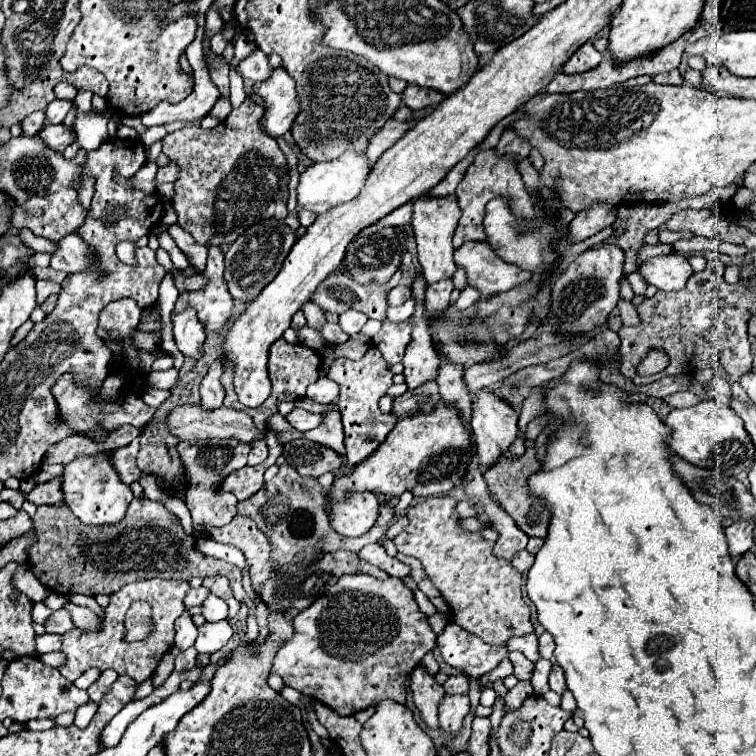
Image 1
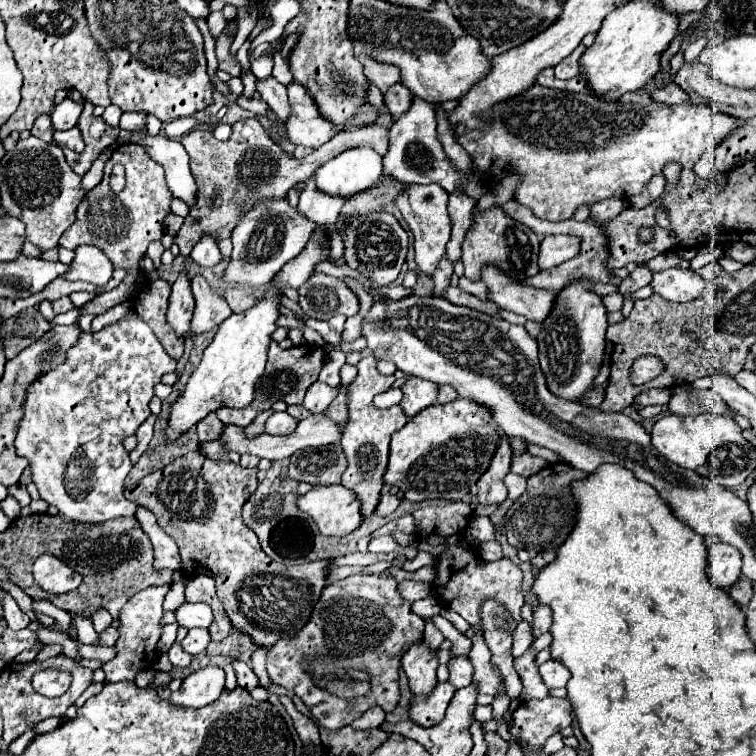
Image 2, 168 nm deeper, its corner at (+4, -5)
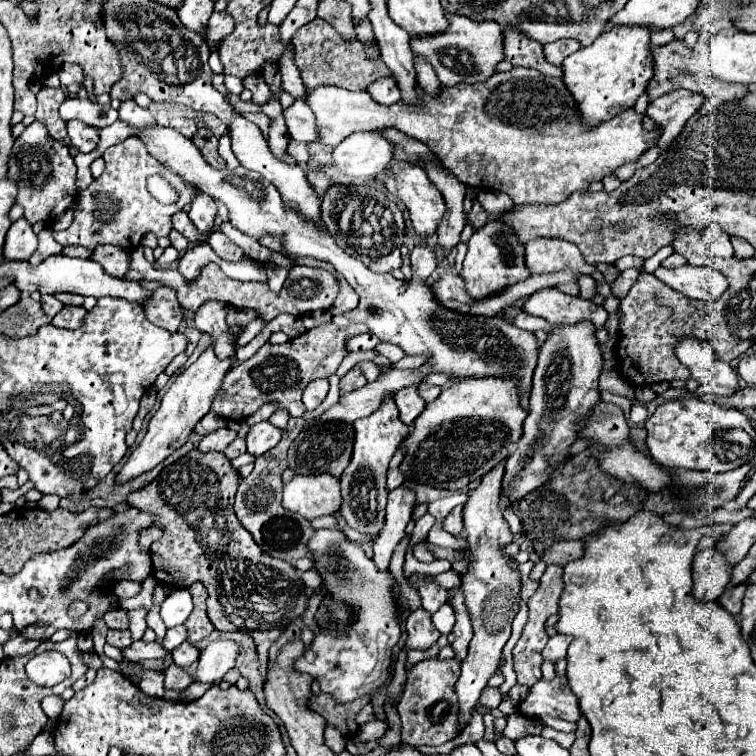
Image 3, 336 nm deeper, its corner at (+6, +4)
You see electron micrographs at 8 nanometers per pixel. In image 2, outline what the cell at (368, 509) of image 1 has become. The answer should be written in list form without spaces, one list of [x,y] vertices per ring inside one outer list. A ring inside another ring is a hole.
[[[342,484],[314,486],[298,498],[298,508],[308,512],[324,536],[344,538],[362,526],[360,498]]]

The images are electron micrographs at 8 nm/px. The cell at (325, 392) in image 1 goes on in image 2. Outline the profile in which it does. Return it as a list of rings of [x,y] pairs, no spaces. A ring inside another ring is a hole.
[[[316,382],[316,384],[312,384],[312,386],[308,388],[302,404],[304,404],[304,408],[310,410],[312,414],[320,414],[320,412],[324,412],[324,410],[330,406],[330,402],[332,402],[336,396],[338,396],[338,388],[332,388],[332,386],[328,386],[328,384]]]

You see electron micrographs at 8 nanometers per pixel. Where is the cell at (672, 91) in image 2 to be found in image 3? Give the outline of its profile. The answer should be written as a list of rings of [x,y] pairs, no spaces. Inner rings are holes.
[[[674,89],[648,105],[646,111],[648,117],[652,117],[656,123],[664,127],[664,133],[658,139],[660,149],[666,149],[670,141],[674,141],[678,131],[682,131],[682,125],[686,125],[686,121],[696,113],[702,101],[704,97],[698,93],[686,89]]]

